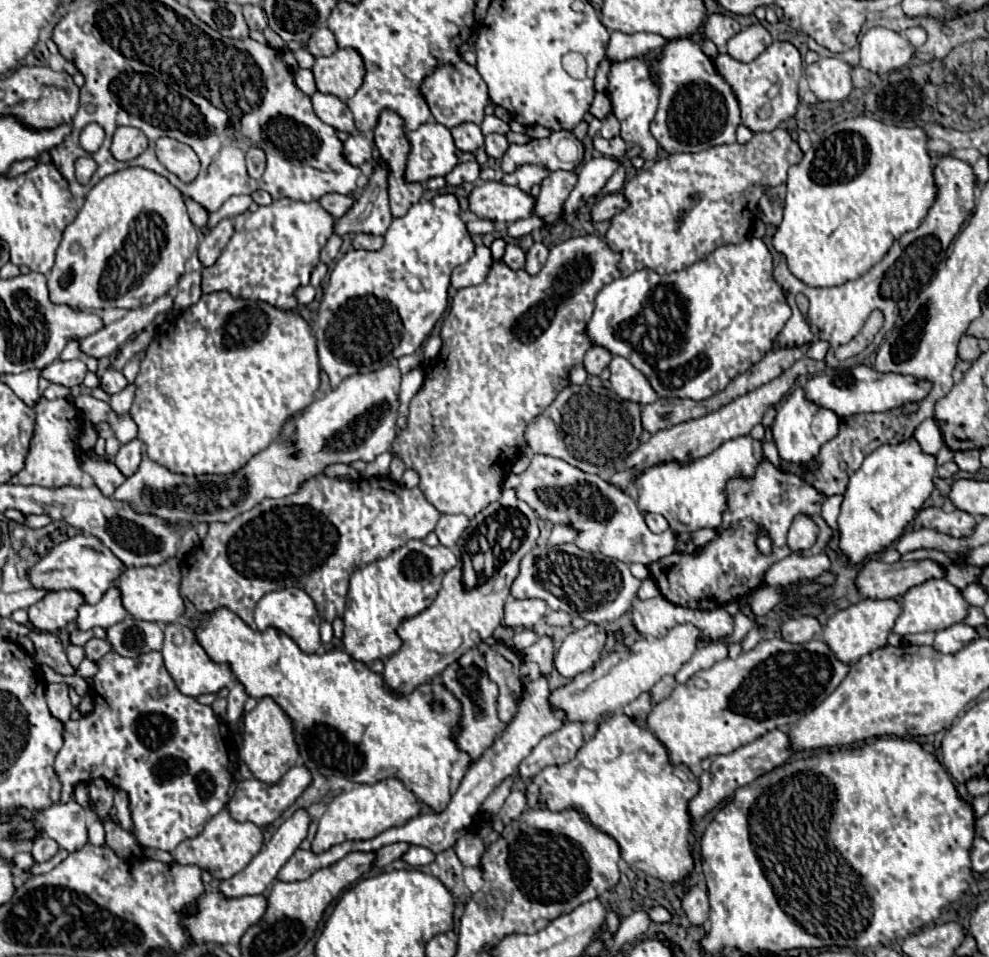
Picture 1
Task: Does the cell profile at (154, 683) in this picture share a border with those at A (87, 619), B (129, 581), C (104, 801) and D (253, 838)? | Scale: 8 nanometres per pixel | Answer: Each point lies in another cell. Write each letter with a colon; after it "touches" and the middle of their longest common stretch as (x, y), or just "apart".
A: apart
B: apart
C: touches (105, 779)
D: touches (188, 838)

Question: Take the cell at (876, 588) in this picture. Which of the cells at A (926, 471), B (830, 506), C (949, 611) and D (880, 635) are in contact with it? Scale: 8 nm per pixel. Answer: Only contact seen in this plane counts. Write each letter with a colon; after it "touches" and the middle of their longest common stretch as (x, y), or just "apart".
A: touches (866, 560)
B: apart
C: touches (922, 582)
D: touches (878, 598)

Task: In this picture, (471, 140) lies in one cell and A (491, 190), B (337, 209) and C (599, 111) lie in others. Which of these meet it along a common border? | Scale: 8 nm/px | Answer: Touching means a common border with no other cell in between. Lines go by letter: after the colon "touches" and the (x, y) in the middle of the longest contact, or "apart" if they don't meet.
A: apart
B: apart
C: apart

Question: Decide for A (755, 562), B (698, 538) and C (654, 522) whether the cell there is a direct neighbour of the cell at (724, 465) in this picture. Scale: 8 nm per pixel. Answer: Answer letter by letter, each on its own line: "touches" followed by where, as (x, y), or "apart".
A: touches (728, 493)
B: touches (701, 528)
C: touches (662, 516)

